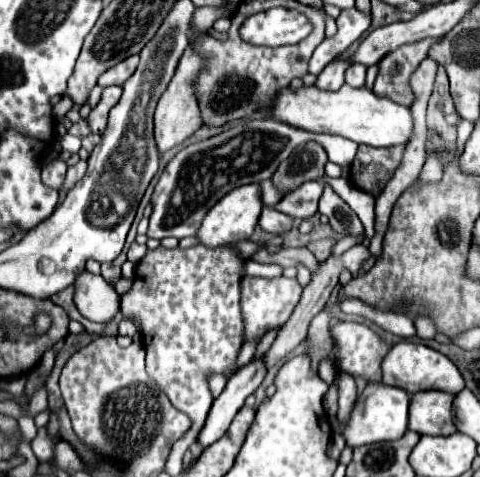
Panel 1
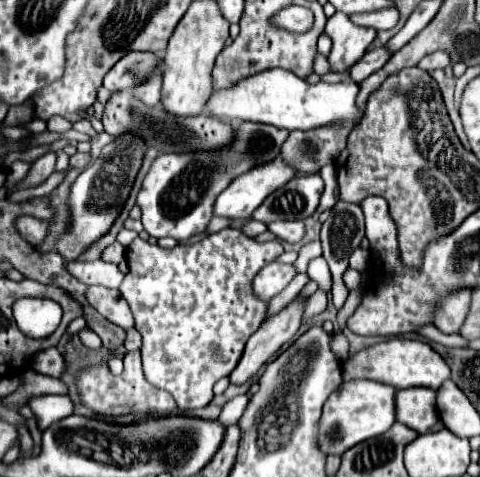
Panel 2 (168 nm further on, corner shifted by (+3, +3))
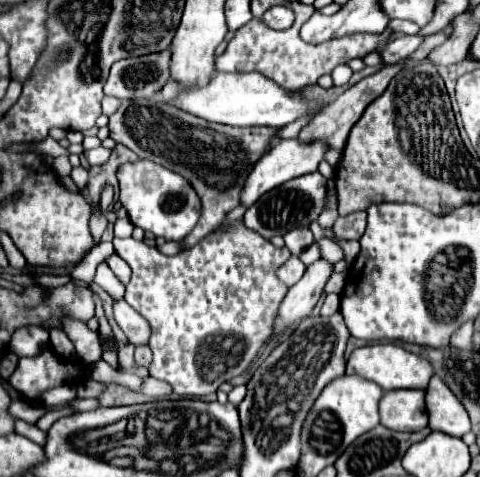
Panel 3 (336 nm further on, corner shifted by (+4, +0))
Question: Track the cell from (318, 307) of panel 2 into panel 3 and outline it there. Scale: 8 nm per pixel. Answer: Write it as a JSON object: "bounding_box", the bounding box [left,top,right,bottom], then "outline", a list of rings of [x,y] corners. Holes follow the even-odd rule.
{"bounding_box":[324,273,346,293],"outline":[[[333,273],[324,287],[324,292],[329,293],[341,293],[346,279],[343,273]]]}

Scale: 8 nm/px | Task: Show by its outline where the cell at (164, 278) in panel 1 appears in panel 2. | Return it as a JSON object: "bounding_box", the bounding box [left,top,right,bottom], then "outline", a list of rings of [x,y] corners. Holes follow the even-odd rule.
{"bounding_box":[119,228,283,416],"outline":[[[225,228],[195,244],[177,244],[171,250],[153,246],[141,238],[135,238],[129,246],[129,272],[119,290],[133,312],[135,328],[143,336],[143,372],[153,386],[175,398],[183,416],[193,416],[195,410],[207,406],[213,398],[213,384],[229,376],[237,366],[247,338],[261,326],[267,312],[267,302],[253,296],[251,280],[281,254],[283,246],[279,240],[259,244],[233,228]]]}

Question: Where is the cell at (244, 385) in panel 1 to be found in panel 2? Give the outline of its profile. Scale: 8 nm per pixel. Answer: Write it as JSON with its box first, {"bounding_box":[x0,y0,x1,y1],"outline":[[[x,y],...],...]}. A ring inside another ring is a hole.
{"bounding_box":[229,300,303,386],"outline":[[[293,300],[287,308],[259,326],[259,330],[247,340],[237,368],[229,374],[229,382],[233,386],[241,386],[249,378],[253,378],[261,370],[261,366],[269,362],[275,352],[297,334],[301,326],[301,312],[303,300]]]}

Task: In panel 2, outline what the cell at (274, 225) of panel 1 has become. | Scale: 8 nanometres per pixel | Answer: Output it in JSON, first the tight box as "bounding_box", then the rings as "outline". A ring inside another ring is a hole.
{"bounding_box":[267,220,305,242],"outline":[[[277,220],[277,222],[271,222],[267,224],[267,228],[279,238],[279,240],[285,240],[285,242],[299,242],[305,234],[305,226],[301,220]]]}

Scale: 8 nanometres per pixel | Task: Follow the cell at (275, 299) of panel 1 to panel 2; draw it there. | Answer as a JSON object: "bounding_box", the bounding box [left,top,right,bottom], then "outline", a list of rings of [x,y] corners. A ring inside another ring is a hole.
{"bounding_box":[253,262,295,302],"outline":[[[271,262],[267,264],[255,278],[253,278],[253,292],[259,300],[269,302],[279,292],[285,290],[285,286],[293,280],[295,270],[291,264],[279,264]]]}

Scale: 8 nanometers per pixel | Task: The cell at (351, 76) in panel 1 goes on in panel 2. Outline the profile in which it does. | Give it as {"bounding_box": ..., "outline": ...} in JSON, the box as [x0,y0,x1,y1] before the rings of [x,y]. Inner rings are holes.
{"bounding_box":[349,48,389,84],"outline":[[[385,48],[367,50],[367,52],[363,54],[363,58],[351,66],[349,76],[351,76],[353,82],[361,84],[367,76],[371,76],[373,72],[377,72],[377,70],[379,70],[387,60],[389,60],[389,54],[387,54]]]}

